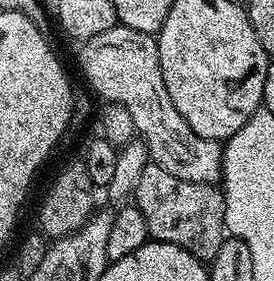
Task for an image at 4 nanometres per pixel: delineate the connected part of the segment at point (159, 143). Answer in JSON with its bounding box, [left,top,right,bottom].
[80,25,224,185]

